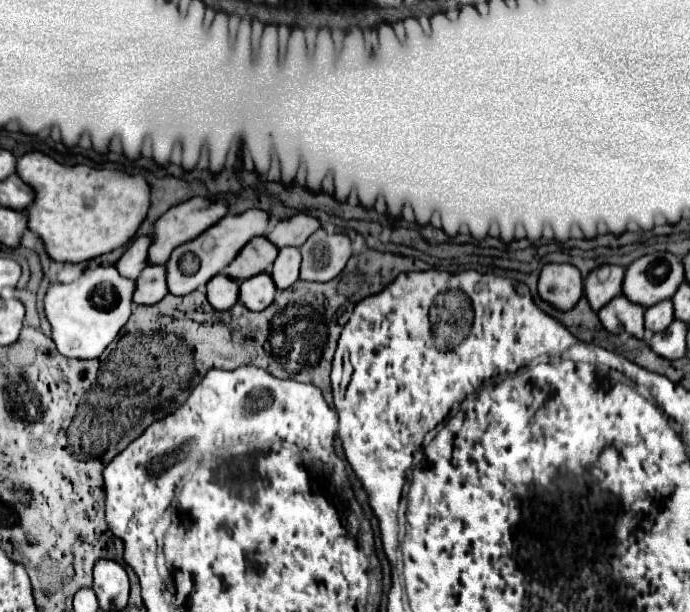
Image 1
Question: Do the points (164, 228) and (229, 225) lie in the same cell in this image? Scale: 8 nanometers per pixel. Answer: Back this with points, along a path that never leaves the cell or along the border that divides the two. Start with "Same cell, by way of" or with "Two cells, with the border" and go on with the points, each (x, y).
Two cells, with the border (166, 265), (172, 252), (178, 246), (194, 240), (194, 238), (208, 230), (211, 225), (216, 224), (216, 222), (219, 222), (224, 216), (229, 214)

